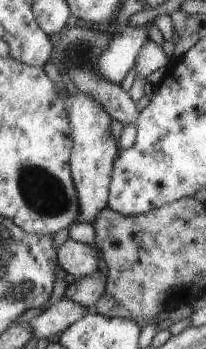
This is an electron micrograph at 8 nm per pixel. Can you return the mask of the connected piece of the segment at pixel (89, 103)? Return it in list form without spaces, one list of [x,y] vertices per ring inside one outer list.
[[[79,92],[74,96],[67,94],[67,113],[74,129],[74,148],[70,156],[70,169],[78,189],[79,215],[76,223],[93,224],[95,217],[109,205],[111,173],[115,157],[119,153],[117,143],[111,135],[111,115],[93,97]]]

